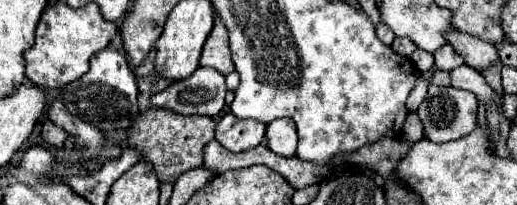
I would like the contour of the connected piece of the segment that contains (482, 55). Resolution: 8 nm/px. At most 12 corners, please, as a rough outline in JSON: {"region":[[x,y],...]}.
{"region":[[445,33],[445,39],[477,71],[499,57],[479,37]]}

